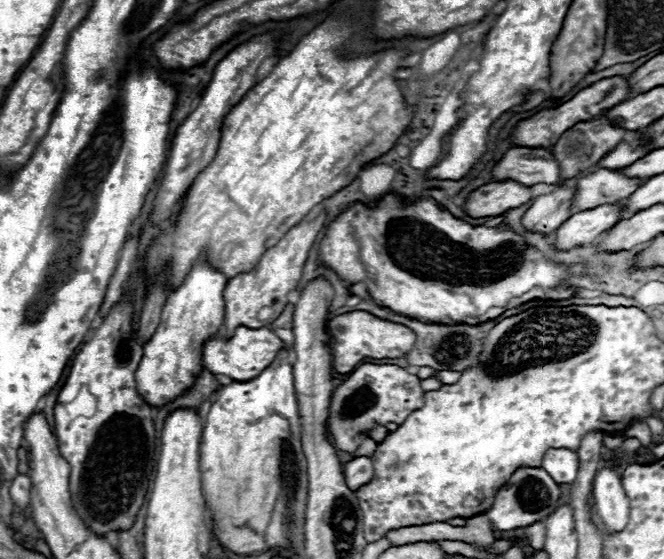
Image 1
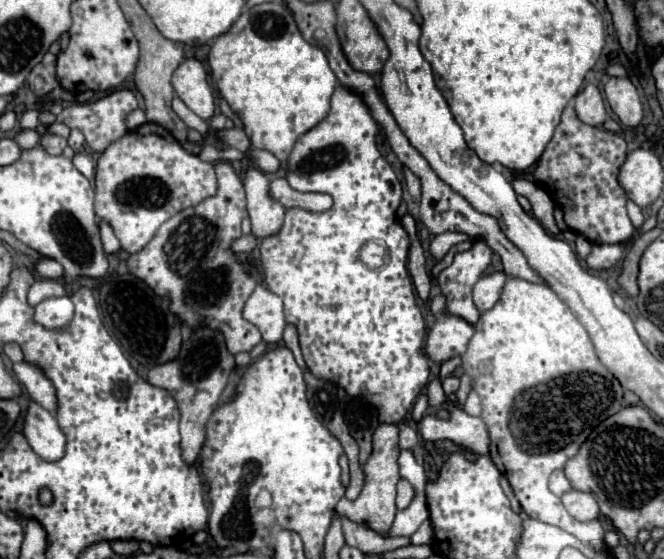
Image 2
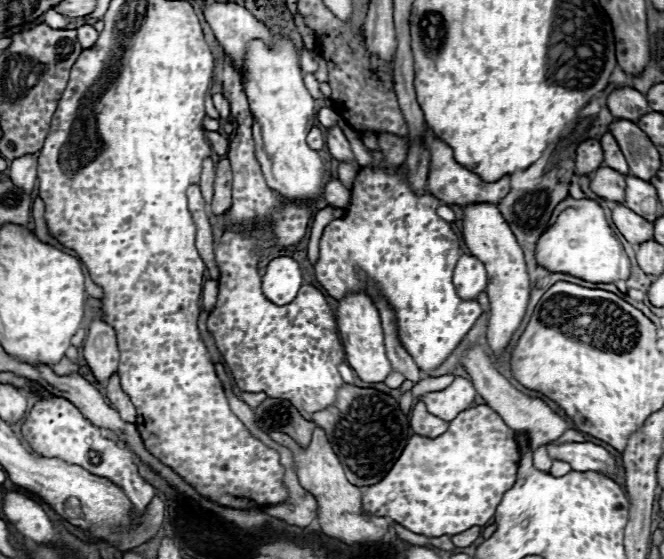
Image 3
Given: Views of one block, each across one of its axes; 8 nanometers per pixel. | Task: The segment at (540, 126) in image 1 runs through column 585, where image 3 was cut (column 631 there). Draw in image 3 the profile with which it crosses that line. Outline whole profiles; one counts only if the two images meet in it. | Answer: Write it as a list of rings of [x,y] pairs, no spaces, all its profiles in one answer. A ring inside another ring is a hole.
[[[618,88],[608,96],[608,108],[616,120],[638,122],[640,116],[648,114],[646,96],[634,88]]]

